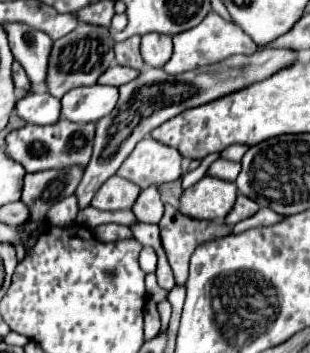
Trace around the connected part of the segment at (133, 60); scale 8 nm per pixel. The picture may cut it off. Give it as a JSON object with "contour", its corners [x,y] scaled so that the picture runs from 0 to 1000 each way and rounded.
{"contour":[[[435,102],[435,108],[416,108],[416,113],[403,113],[403,119],[384,119],[384,125],[371,125],[371,170],[377,170],[377,181],[390,181],[390,187],[416,187],[416,193],[435,193],[435,198],[461,198],[461,187],[468,187],[468,176],[461,176],[461,164],[455,164],[455,153],[448,153],[448,102]]]}

